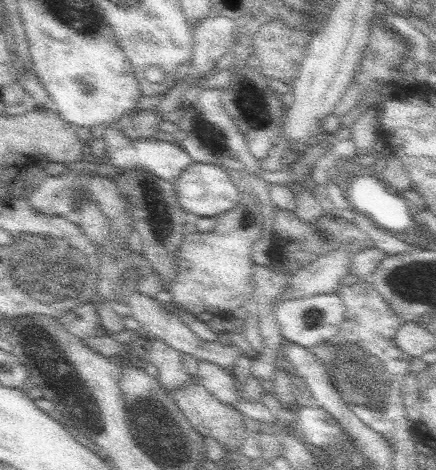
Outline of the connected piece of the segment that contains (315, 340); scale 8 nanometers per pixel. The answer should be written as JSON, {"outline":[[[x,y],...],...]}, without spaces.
{"outline":[[[323,293],[307,299],[279,301],[279,305],[275,307],[275,319],[279,323],[285,341],[289,339],[289,343],[297,343],[303,349],[313,349],[315,345],[327,343],[327,339],[339,333],[341,323],[345,319],[345,305],[337,293]]]}

